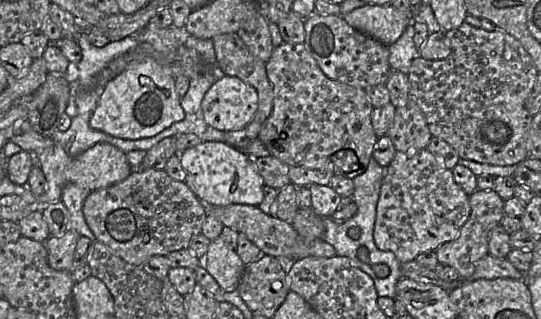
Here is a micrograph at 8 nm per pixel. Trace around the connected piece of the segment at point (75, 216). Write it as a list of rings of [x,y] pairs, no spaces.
[[[67,183],[62,190],[61,202],[70,213],[70,230],[89,238],[95,245],[96,238],[87,225],[83,215],[83,204],[91,191],[83,186]]]

